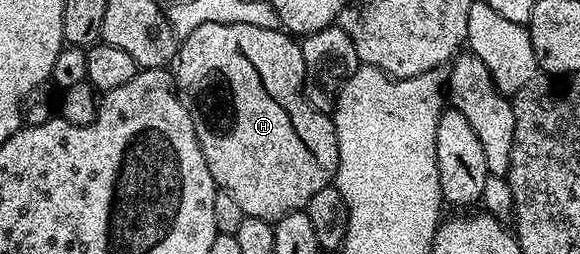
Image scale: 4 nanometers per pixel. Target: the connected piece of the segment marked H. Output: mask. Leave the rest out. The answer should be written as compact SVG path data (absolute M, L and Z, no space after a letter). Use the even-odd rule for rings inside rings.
M201 24L178 43L177 57L173 63L175 94L181 100L185 112L189 112L189 120L193 120L193 132L197 132L197 144L205 156L205 164L213 176L216 187L222 193L233 196L233 200L246 217L260 218L274 224L287 214L304 209L309 204L309 200L313 200L315 193L334 183L335 174L339 171L339 141L335 123L331 114L323 114L315 110L303 97L304 76L305 60L302 45L282 29L270 30L253 24Z

